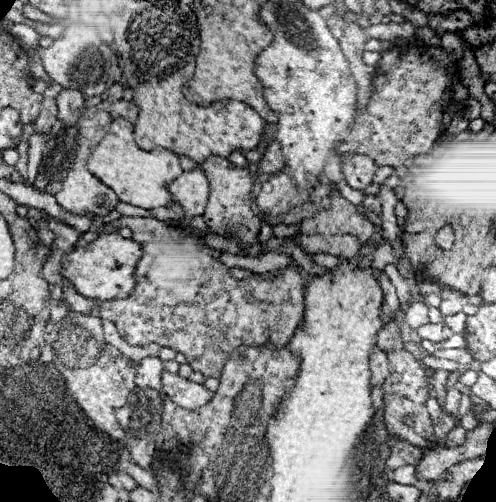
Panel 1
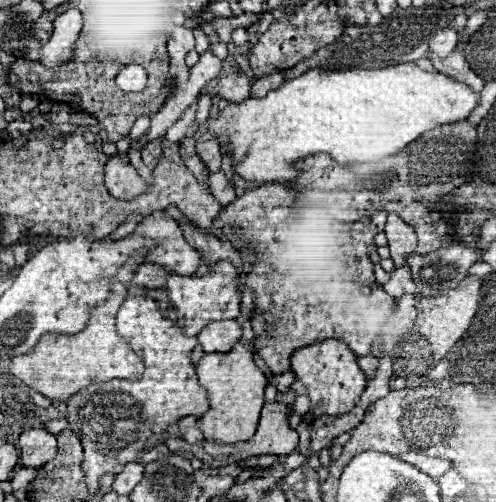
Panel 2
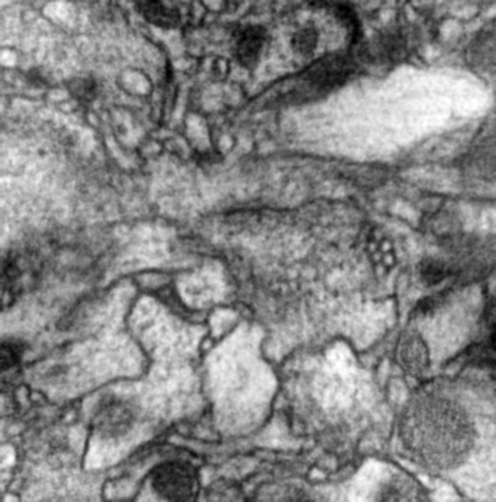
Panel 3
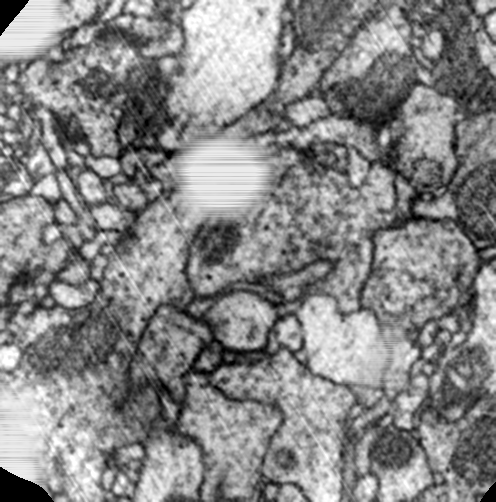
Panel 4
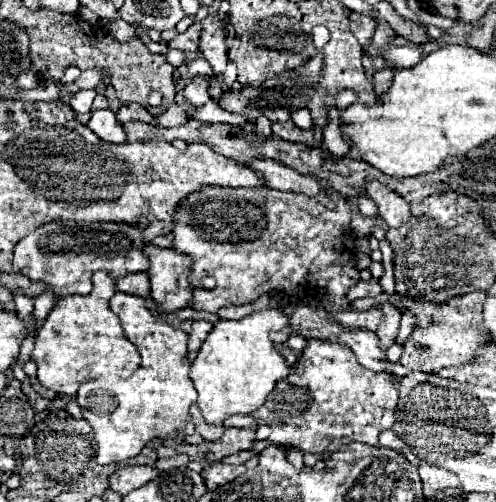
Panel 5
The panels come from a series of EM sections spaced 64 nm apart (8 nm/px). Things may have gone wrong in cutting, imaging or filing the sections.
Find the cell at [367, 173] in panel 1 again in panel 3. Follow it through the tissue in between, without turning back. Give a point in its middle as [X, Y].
[127, 162]

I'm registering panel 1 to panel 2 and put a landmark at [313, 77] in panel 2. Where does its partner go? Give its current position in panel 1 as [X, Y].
[367, 395]

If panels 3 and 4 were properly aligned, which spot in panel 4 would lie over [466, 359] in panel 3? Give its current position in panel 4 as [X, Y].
[459, 130]

